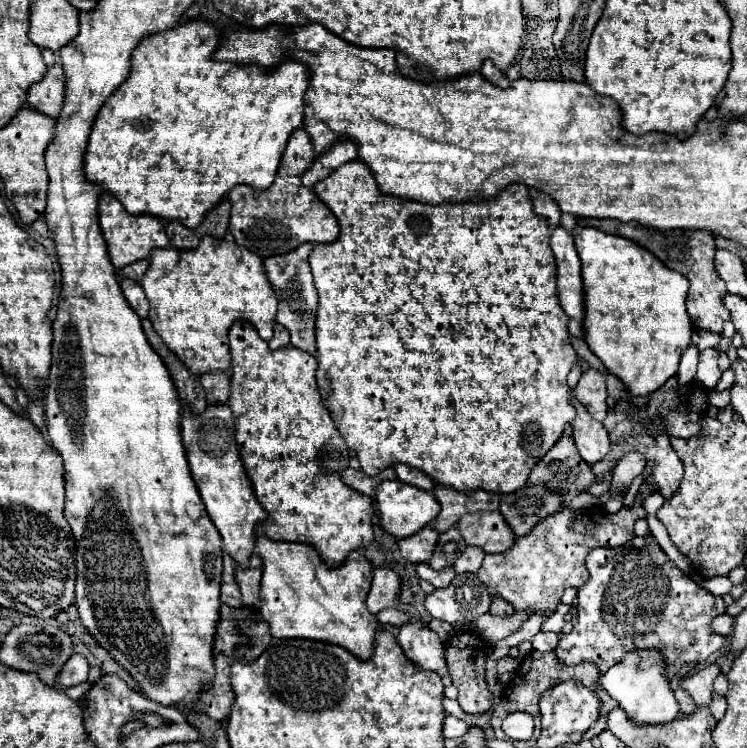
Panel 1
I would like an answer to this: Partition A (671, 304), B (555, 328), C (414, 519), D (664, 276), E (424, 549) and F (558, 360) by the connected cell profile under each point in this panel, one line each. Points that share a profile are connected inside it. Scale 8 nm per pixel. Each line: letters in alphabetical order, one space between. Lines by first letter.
A D
B F
C
E

